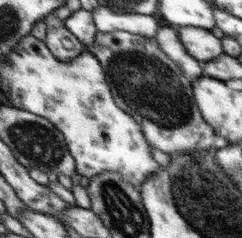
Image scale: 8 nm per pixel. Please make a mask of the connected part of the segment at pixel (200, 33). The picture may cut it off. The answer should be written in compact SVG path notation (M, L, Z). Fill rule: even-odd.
M179 27L183 46L193 58L199 61L211 61L223 55L221 39L216 37L211 30L197 27Z

